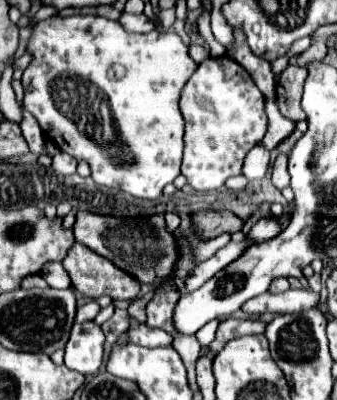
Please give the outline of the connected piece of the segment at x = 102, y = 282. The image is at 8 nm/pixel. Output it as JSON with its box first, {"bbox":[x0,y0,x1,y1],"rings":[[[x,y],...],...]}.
{"bbox":[63,242,139,300],"rings":[[[75,242],[75,246],[67,252],[67,258],[63,260],[65,270],[71,276],[71,284],[77,292],[81,292],[83,296],[89,298],[99,298],[103,294],[111,296],[113,300],[133,300],[139,294],[139,282],[135,278],[131,278],[131,274],[127,274],[125,270],[119,270],[113,262],[109,262],[107,258],[95,254],[93,250],[87,250],[87,246]]]}

